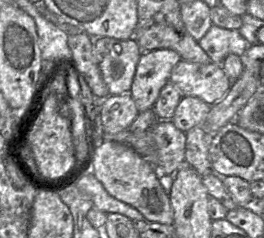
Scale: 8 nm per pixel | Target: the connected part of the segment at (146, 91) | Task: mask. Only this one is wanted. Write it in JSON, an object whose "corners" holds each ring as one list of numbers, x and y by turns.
{"corners":[[171,49,141,54,130,89,138,112,153,109,160,90,169,81,172,69,180,60,180,55]]}

